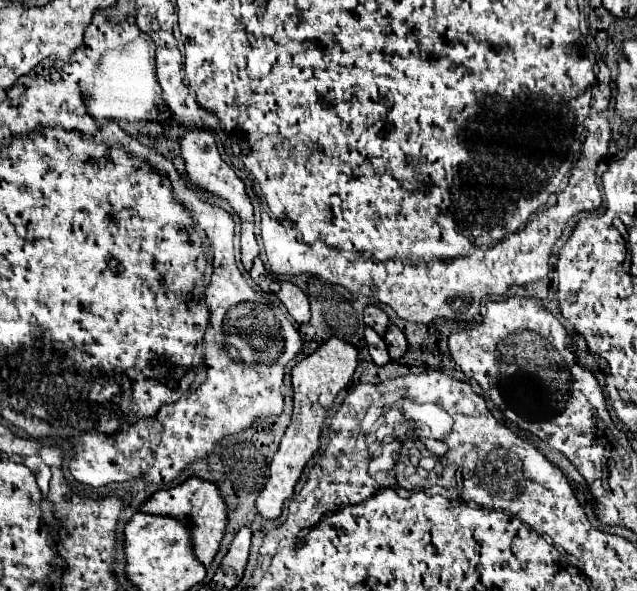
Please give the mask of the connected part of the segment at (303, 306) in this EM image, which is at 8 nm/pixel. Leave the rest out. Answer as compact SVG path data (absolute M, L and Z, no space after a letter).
M281 283L281 289L277 291L277 297L281 299L281 303L287 307L289 315L297 323L309 323L309 319L311 319L309 299L299 287L295 287L293 283Z

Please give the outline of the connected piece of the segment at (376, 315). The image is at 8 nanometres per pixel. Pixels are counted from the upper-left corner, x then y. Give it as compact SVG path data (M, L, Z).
M367 305L365 311L363 311L363 319L365 319L365 325L373 327L379 335L385 335L387 331L387 325L389 325L389 317L385 315L385 311L381 311L377 305Z

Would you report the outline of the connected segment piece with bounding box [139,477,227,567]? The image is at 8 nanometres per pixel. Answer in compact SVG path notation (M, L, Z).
M191 477L183 485L153 493L145 503L141 503L139 511L149 513L149 515L169 515L169 517L175 517L181 523L185 523L193 533L193 553L197 553L197 559L205 567L211 565L211 561L219 549L219 543L223 539L223 531L227 527L225 501L221 499L221 493L213 483Z

